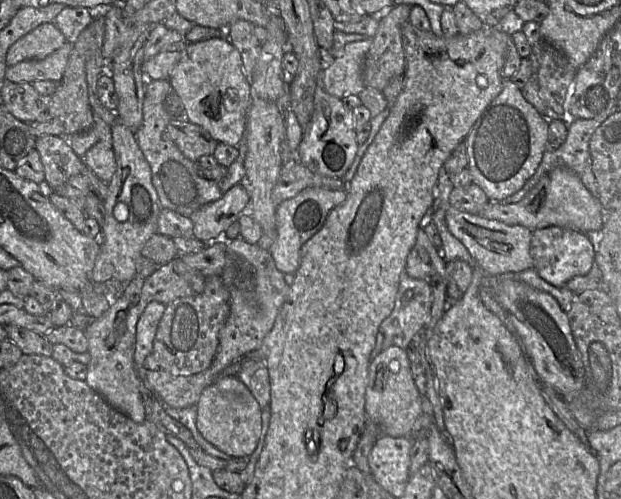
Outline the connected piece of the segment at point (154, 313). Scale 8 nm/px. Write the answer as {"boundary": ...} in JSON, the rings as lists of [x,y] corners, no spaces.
{"boundary":[[[151,301],[145,307],[137,322],[134,362],[141,381],[143,377],[146,377],[147,369],[143,367],[143,364],[146,357],[153,352],[153,343],[157,328],[165,309],[165,304],[158,301]]]}

